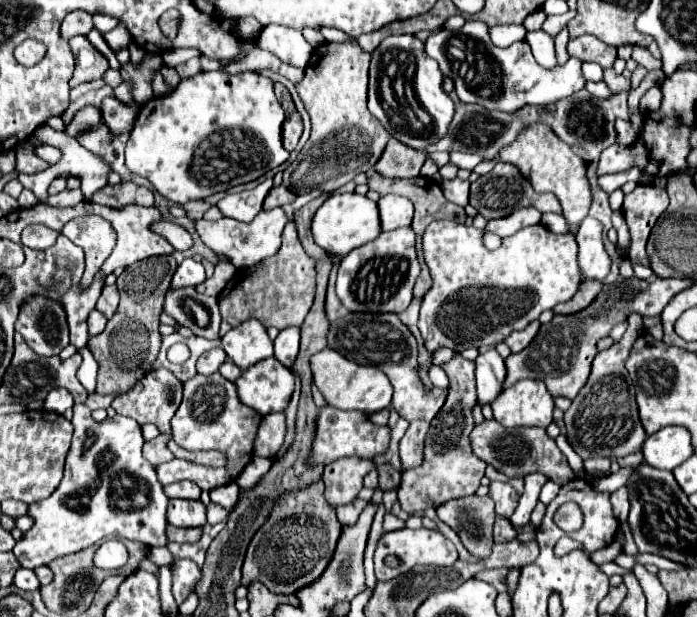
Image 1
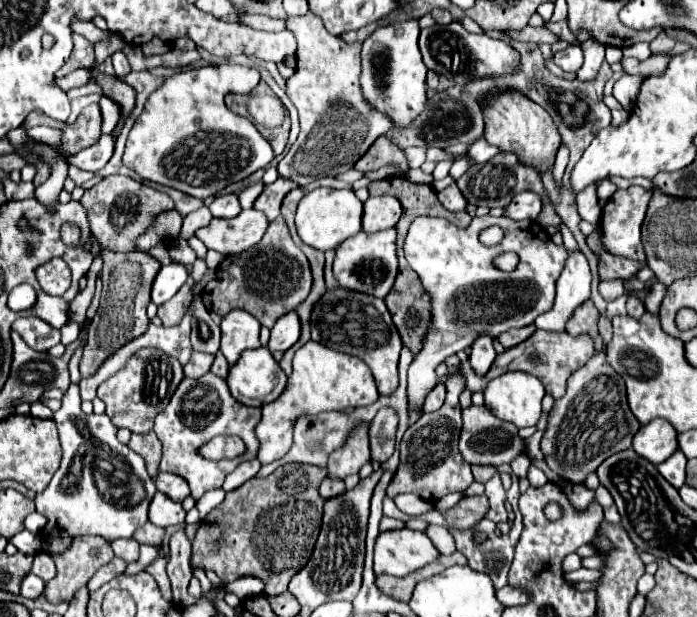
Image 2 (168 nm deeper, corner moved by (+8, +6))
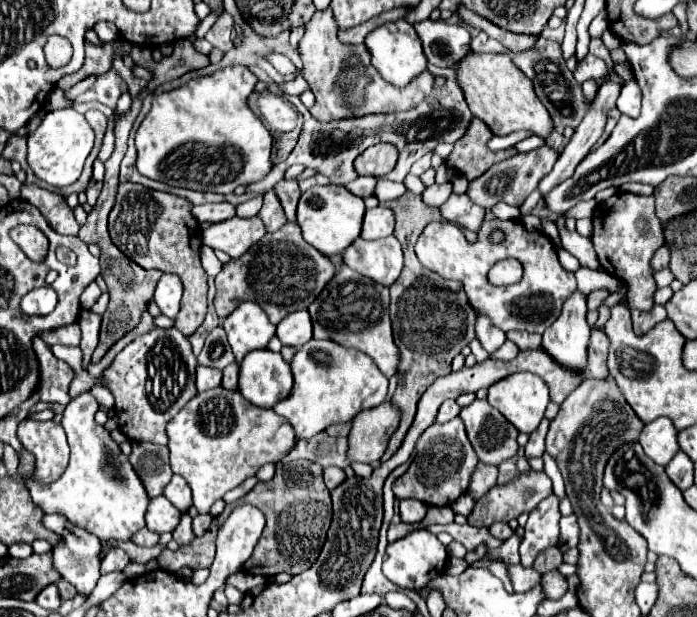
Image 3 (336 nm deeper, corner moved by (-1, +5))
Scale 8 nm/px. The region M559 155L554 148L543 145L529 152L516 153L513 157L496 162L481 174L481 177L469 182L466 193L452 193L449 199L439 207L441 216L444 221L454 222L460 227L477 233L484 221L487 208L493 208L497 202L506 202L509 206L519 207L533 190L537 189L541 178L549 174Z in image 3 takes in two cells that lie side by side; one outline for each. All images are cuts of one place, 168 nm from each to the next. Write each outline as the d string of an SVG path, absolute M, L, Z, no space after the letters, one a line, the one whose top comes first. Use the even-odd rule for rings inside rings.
M547 145L529 152L516 153L513 157L496 162L481 174L481 177L470 181L466 194L474 204L482 206L483 209L491 209L497 202L506 202L509 206L519 207L533 190L537 189L541 178L549 174L559 155L554 148L550 148Z
M452 193L449 199L439 207L439 211L444 221L454 222L473 233L480 230L486 214L486 209L474 204L466 193Z

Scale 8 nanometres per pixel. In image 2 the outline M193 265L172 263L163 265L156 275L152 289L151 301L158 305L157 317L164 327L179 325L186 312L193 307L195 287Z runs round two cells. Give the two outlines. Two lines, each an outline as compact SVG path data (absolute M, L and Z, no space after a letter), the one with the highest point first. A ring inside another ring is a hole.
M180 263L161 266L151 289L152 303L158 306L166 303L180 288L183 288L188 276L186 266Z
M186 265L186 269L189 276L183 288L180 288L174 297L171 297L166 303L158 306L157 317L162 320L164 327L179 325L186 312L191 311L193 298L197 297L193 294L193 287L196 284L193 278L193 265Z

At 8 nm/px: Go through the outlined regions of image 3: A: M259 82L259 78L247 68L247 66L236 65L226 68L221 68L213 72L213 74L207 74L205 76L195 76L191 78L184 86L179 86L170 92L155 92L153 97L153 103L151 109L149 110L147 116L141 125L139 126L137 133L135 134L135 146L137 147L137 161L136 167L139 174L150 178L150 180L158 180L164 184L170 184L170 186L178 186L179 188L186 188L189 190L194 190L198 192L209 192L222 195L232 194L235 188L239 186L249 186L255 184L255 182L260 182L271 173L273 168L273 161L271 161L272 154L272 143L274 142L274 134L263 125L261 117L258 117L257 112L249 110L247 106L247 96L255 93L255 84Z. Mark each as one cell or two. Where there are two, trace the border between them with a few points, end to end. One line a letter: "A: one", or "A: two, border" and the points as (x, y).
A: one

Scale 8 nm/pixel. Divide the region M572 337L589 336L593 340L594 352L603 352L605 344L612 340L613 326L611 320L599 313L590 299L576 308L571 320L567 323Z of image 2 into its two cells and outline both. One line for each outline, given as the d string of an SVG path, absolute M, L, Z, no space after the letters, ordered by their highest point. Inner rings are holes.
M587 299L583 305L580 305L580 308L576 308L576 312L573 313L571 320L567 323L566 332L572 337L589 336L593 340L594 352L603 352L605 344L597 326L599 317L598 309L590 299Z
M600 314L597 326L598 332L602 337L602 341L604 344L607 344L610 340L612 340L613 326L611 320L608 320L605 315Z

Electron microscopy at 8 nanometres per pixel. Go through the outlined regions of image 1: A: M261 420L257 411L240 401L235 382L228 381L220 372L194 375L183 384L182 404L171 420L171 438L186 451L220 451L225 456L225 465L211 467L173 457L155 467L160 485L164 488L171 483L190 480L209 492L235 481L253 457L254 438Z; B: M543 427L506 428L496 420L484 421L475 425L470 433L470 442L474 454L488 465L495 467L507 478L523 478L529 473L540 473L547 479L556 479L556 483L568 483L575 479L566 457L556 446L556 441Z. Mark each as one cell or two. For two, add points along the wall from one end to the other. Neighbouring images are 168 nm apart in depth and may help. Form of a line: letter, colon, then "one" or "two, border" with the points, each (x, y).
A: one
B: one

